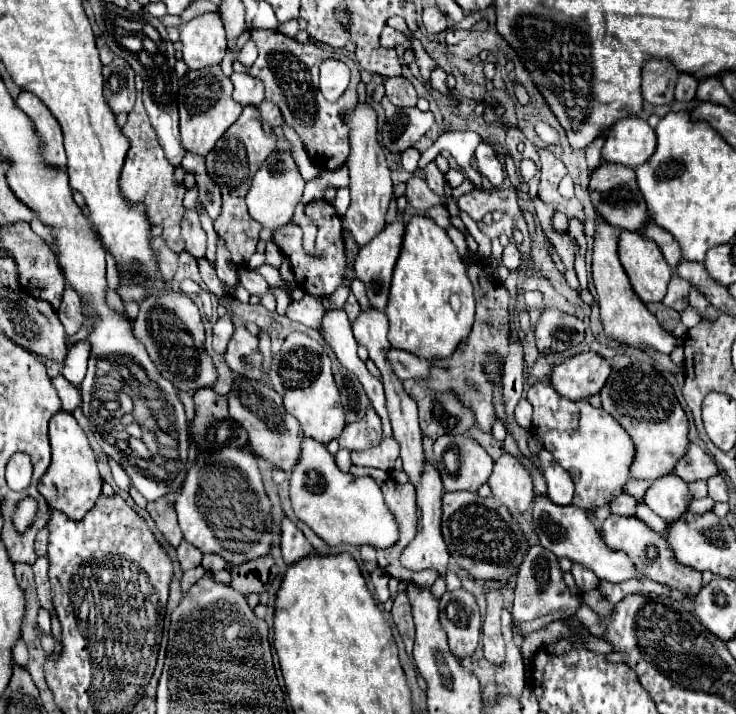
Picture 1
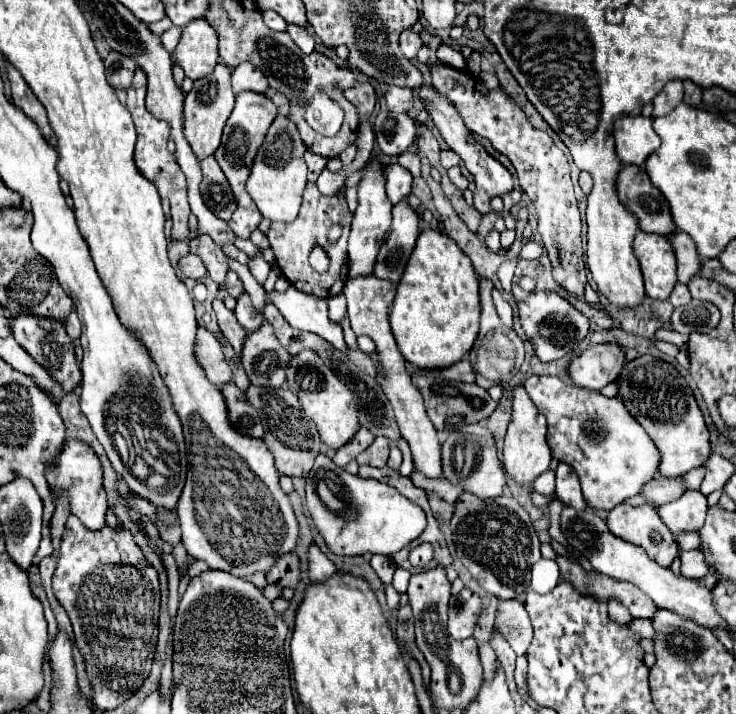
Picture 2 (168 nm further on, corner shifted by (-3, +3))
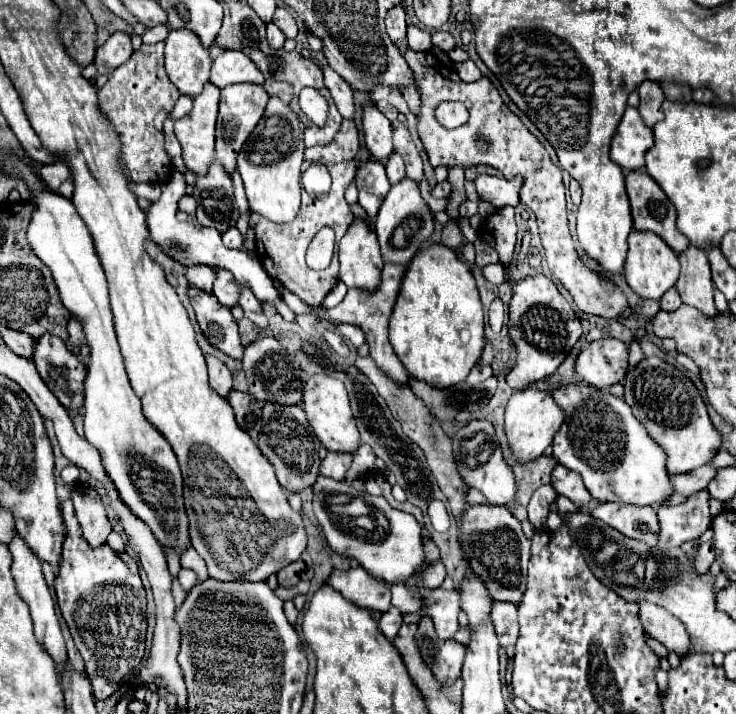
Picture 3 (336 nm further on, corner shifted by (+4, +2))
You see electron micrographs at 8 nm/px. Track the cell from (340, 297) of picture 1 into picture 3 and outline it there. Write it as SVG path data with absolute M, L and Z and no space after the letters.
M324 227L316 233L312 239L308 253L306 253L306 263L312 269L326 269L330 265L334 251L334 231L330 227Z

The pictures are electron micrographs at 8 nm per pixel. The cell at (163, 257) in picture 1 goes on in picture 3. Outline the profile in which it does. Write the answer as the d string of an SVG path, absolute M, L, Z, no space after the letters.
M188 265L186 267L186 279L190 281L190 285L194 285L206 293L212 291L214 273L212 273L212 269L208 269L208 265Z

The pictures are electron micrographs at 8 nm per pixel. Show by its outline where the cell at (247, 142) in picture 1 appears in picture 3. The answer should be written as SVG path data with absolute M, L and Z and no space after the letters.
M238 83L238 85L224 87L220 93L220 113L216 123L216 161L224 167L224 171L230 177L236 171L236 157L244 147L244 141L250 137L252 129L258 125L260 117L264 115L266 103L268 103L268 95L262 85Z

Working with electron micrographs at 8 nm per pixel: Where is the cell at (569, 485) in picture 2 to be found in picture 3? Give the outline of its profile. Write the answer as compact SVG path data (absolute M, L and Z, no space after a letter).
M556 465L554 471L552 471L552 487L556 489L558 495L568 497L578 507L586 507L592 499L590 493L586 491L586 487L584 487L580 475L562 467L562 465Z

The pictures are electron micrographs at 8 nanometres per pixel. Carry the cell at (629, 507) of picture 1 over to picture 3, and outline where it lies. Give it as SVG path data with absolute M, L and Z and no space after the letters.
M702 465L690 473L682 473L682 475L670 475L672 477L672 487L674 493L690 497L692 493L706 489L706 485L710 483L710 479L714 477L716 469L712 469L710 465Z

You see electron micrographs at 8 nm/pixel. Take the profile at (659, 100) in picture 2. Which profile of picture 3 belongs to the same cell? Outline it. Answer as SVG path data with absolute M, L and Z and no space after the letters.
M644 81L638 87L638 95L640 95L640 115L644 119L644 123L648 127L656 125L658 121L662 121L664 113L662 113L662 103L666 101L664 91L660 89L660 85L656 81Z

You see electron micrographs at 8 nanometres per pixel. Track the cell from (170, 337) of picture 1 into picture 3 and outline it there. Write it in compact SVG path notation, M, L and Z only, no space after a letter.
M206 355L206 363L208 363L208 375L210 375L210 387L220 393L222 397L228 395L228 391L232 389L232 373L228 371L228 367L224 367L222 361L218 361L214 355Z

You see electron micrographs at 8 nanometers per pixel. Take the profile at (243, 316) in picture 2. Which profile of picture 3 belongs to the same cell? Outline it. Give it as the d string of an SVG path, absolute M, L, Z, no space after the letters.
M240 319L238 321L238 327L240 327L240 337L242 337L242 345L248 345L250 341L254 341L258 335L260 335L260 329L258 325L254 325L250 319Z

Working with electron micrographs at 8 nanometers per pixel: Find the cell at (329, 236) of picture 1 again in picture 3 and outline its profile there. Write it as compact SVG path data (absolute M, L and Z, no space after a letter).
M342 161L342 163L328 163L328 173L332 177L332 187L326 195L308 195L306 191L302 191L302 207L300 207L300 213L298 217L292 221L292 223L284 223L284 225L278 225L278 223L270 223L268 219L252 213L250 215L250 225L254 227L256 231L256 249L258 249L258 255L260 255L260 261L264 265L264 269L268 271L270 277L274 279L280 279L282 285L292 291L294 295L298 295L304 303L308 303L310 307L318 307L322 305L324 297L330 293L330 289L338 283L338 269L340 269L340 263L338 263L338 257L334 255L332 263L328 269L324 271L314 271L306 265L304 257L306 257L306 249L310 245L310 241L314 239L314 235L324 227L332 227L336 231L336 241L342 239L342 235L346 233L348 225L352 223L354 215L344 199L344 191L348 189L348 185L354 181L354 171L356 171L356 165L354 161Z

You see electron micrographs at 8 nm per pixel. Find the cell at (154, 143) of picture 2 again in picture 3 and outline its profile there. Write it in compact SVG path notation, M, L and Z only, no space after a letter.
M164 43L142 45L134 51L132 57L110 75L106 85L98 91L98 97L100 107L108 113L108 119L122 139L122 159L130 179L152 185L164 183L172 171L172 163L164 151L164 135L154 127L154 117L160 111L170 113L180 97L180 91L168 81L164 69Z

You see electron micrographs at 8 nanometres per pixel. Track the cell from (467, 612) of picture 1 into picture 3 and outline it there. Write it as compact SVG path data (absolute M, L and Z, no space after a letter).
M434 589L426 591L424 599L428 597L430 617L436 625L436 633L440 639L452 639L458 631L458 613L460 613L460 595L458 591L444 591Z

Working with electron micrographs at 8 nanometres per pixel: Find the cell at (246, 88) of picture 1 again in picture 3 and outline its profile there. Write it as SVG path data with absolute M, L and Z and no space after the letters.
M226 51L226 53L222 53L222 55L218 55L214 59L210 81L222 89L222 87L234 85L234 83L262 85L264 77L244 53L240 53L240 51Z

